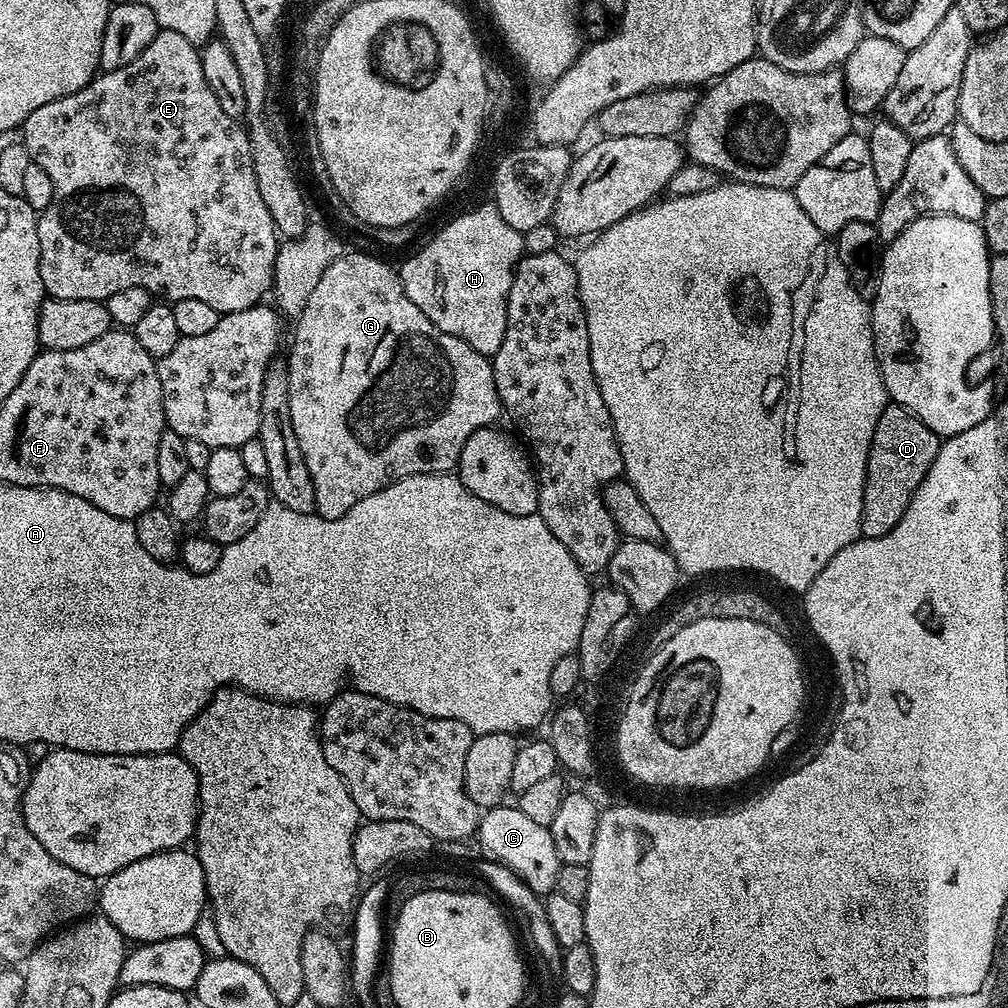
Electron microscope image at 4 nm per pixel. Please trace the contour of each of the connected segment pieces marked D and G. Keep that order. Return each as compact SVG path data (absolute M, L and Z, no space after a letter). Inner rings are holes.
M891 402L886 405L878 426L874 426L866 466L860 523L864 536L882 538L882 534L890 534L898 526L902 514L906 514L906 506L910 506L910 498L914 498L914 490L922 486L922 478L926 478L941 443L941 437L935 436L910 410Z
M345 251L343 255L337 258L337 260L322 274L322 278L318 281L318 286L311 291L310 298L307 298L306 308L302 310L302 314L294 320L294 326L296 326L296 329L292 332L292 349L289 350L288 356L286 355L288 385L290 386L290 422L294 422L294 438L298 438L298 446L302 446L302 458L306 458L306 470L310 470L310 478L314 482L316 512L322 518L326 518L327 520L342 518L342 514L346 514L346 510L350 510L350 506L354 506L354 502L358 502L362 498L370 498L370 494L374 494L378 490L390 486L395 480L401 480L407 476L416 476L419 472L434 472L437 474L451 473L460 463L462 446L466 442L466 438L470 438L470 434L474 434L474 430L493 427L493 425L497 423L496 419L502 416L498 390L494 386L494 370L492 369L491 359L484 356L478 350L474 350L474 346L462 342L462 338L454 338L454 334L446 334L442 330L438 330L434 326L434 322L430 322L430 318L426 318L426 314L422 314L422 310L418 310L418 306L414 306L414 302L410 302L410 298L406 298L404 285L400 282L399 271L397 271L395 267L391 268L386 261L379 260L376 256L367 256L364 252Z

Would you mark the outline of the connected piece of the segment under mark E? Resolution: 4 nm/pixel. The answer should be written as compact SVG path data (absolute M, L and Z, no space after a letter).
M177 32L156 33L154 42L126 66L109 72L101 71L82 90L46 106L38 106L22 125L22 143L33 164L42 166L54 182L52 204L39 213L38 246L40 247L40 273L45 293L53 300L99 300L107 302L114 294L130 286L138 286L151 292L153 297L175 302L182 298L194 298L214 306L220 313L246 310L261 303L273 291L278 233L262 194L258 194L258 178L254 178L254 162L250 154L250 142L245 125L222 110L211 86L203 73L203 62L197 45L191 44Z

